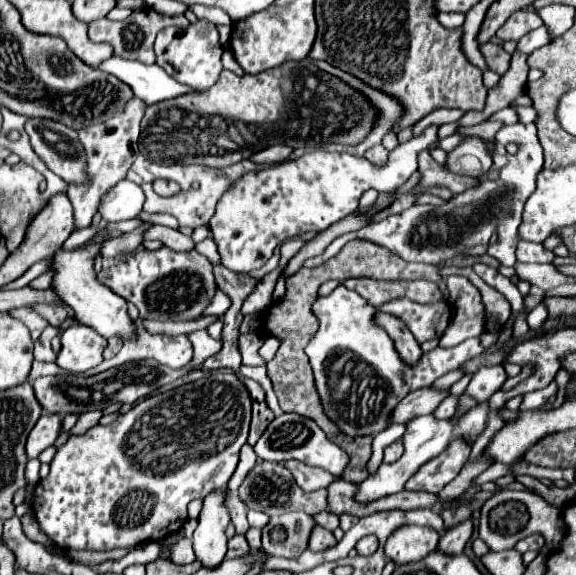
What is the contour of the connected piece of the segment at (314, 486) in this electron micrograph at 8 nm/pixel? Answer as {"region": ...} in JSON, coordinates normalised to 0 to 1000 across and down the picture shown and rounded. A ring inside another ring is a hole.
{"region":[[[497,800],[490,803],[510,828],[514,842],[521,849],[528,849],[531,856],[552,852],[552,849],[566,849],[573,838],[580,838],[580,828],[573,828],[569,821],[556,817],[556,814],[542,814],[521,800]]]}

